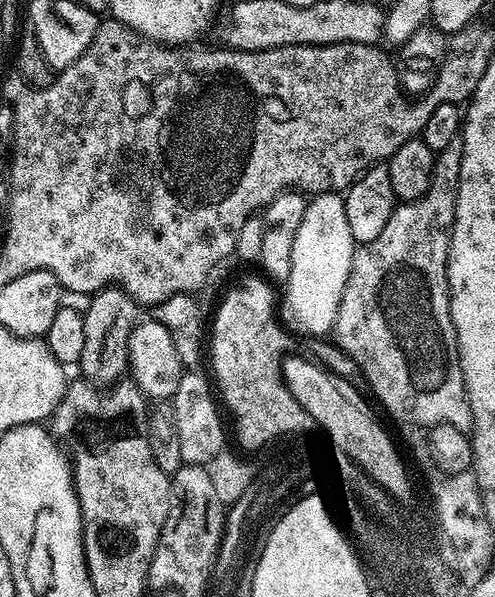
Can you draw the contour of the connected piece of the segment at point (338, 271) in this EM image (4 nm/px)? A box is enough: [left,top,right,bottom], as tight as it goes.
[282,193,357,331]

